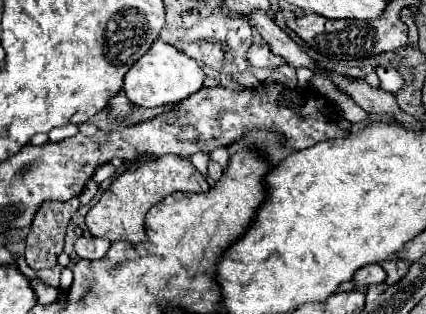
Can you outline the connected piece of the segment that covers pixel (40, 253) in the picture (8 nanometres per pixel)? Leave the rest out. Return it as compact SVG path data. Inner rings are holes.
M79 198L47 202L39 208L33 218L25 250L25 260L33 270L53 268L57 264L57 256L63 250L65 228L79 208Z

